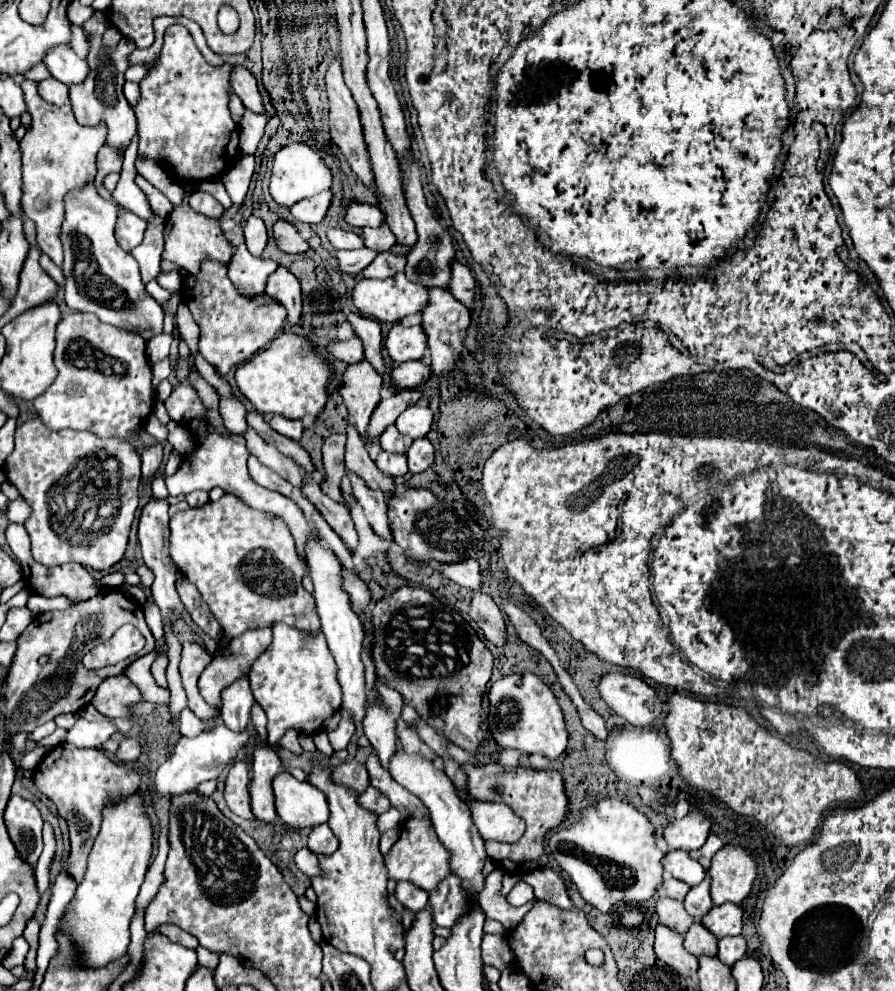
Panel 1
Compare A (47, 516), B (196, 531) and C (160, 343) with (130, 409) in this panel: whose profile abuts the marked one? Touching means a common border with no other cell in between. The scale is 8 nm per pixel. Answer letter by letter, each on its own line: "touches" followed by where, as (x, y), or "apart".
A: touches (88, 431)
B: apart
C: touches (147, 354)

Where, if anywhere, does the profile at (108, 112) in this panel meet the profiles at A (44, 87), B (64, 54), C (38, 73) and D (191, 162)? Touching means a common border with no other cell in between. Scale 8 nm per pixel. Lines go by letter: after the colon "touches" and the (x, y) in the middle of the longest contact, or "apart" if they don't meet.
A: touches (68, 95)
B: touches (86, 73)
C: apart
D: touches (136, 119)

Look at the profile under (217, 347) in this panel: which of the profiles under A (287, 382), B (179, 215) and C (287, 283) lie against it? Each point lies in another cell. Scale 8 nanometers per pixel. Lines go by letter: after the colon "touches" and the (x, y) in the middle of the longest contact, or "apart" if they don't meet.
A: touches (260, 350)
B: touches (205, 260)
C: touches (278, 303)

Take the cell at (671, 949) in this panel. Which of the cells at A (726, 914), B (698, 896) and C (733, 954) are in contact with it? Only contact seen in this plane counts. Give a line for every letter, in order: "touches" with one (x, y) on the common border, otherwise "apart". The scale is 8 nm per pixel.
A: apart
B: apart
C: apart

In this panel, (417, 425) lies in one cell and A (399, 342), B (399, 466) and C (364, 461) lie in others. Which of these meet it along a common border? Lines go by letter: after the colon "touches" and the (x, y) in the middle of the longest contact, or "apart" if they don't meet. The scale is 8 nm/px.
A: apart
B: apart
C: apart

